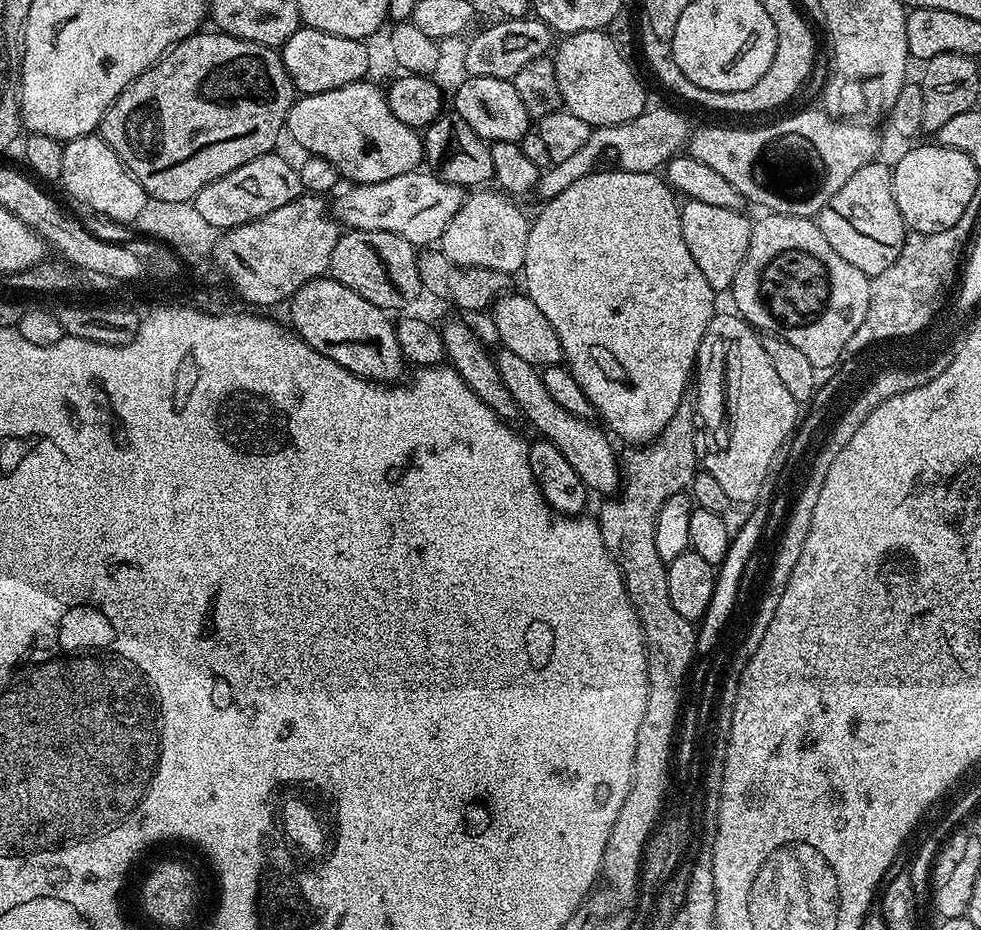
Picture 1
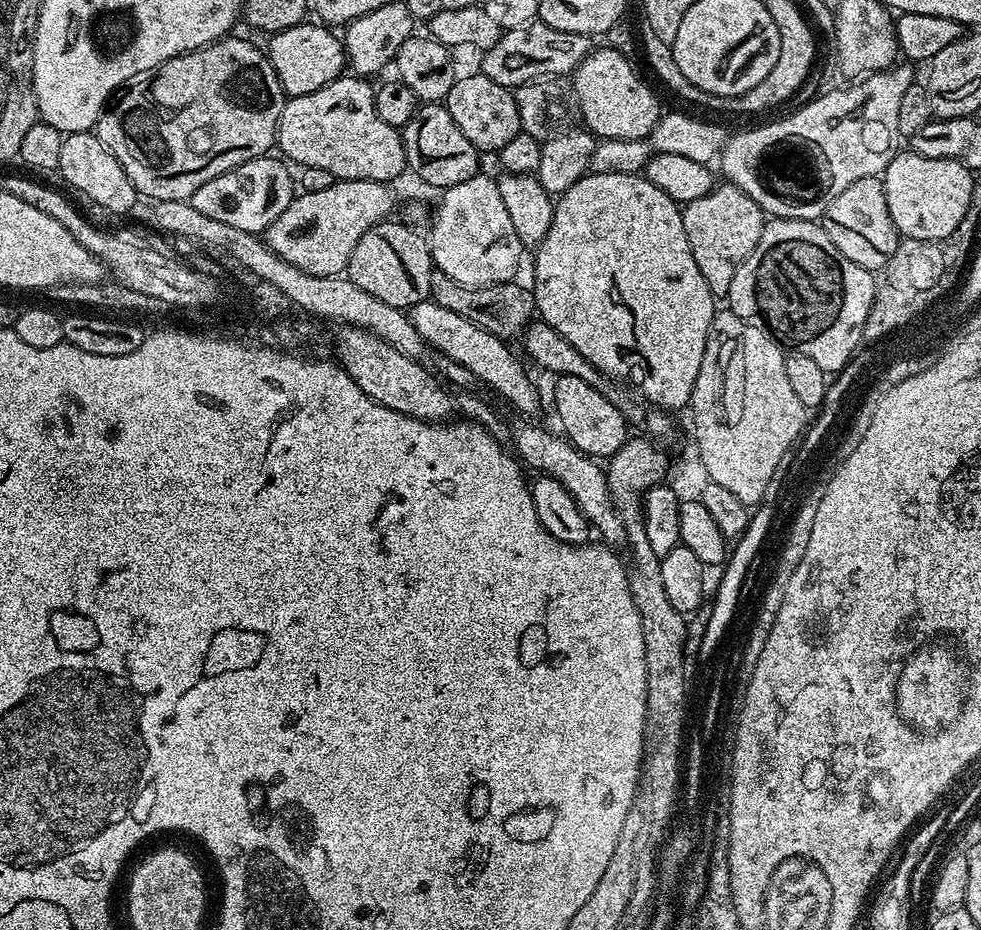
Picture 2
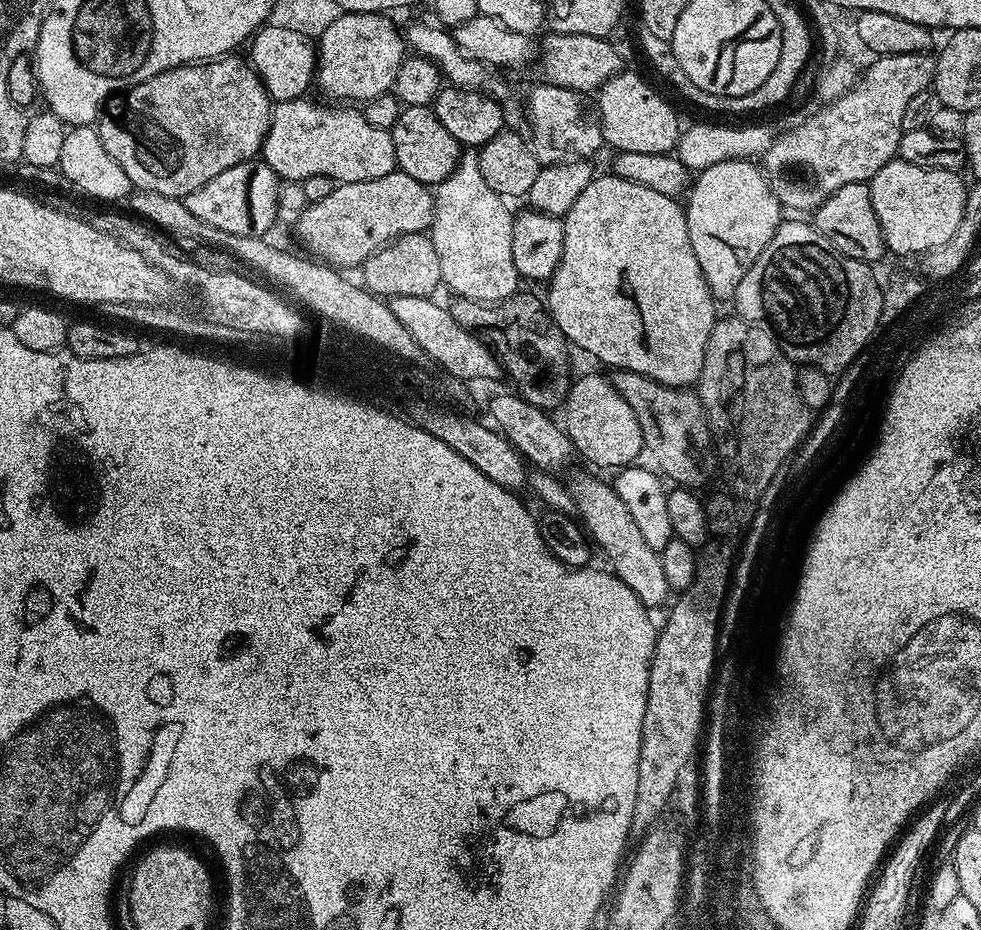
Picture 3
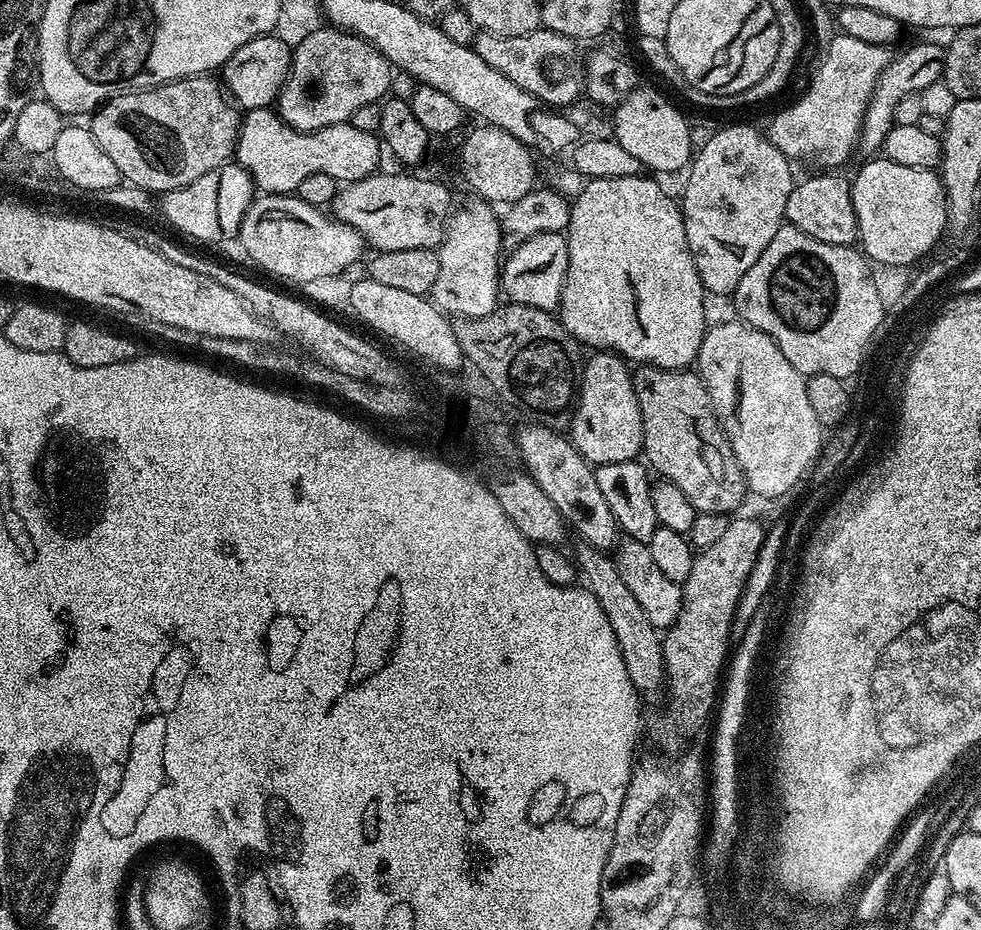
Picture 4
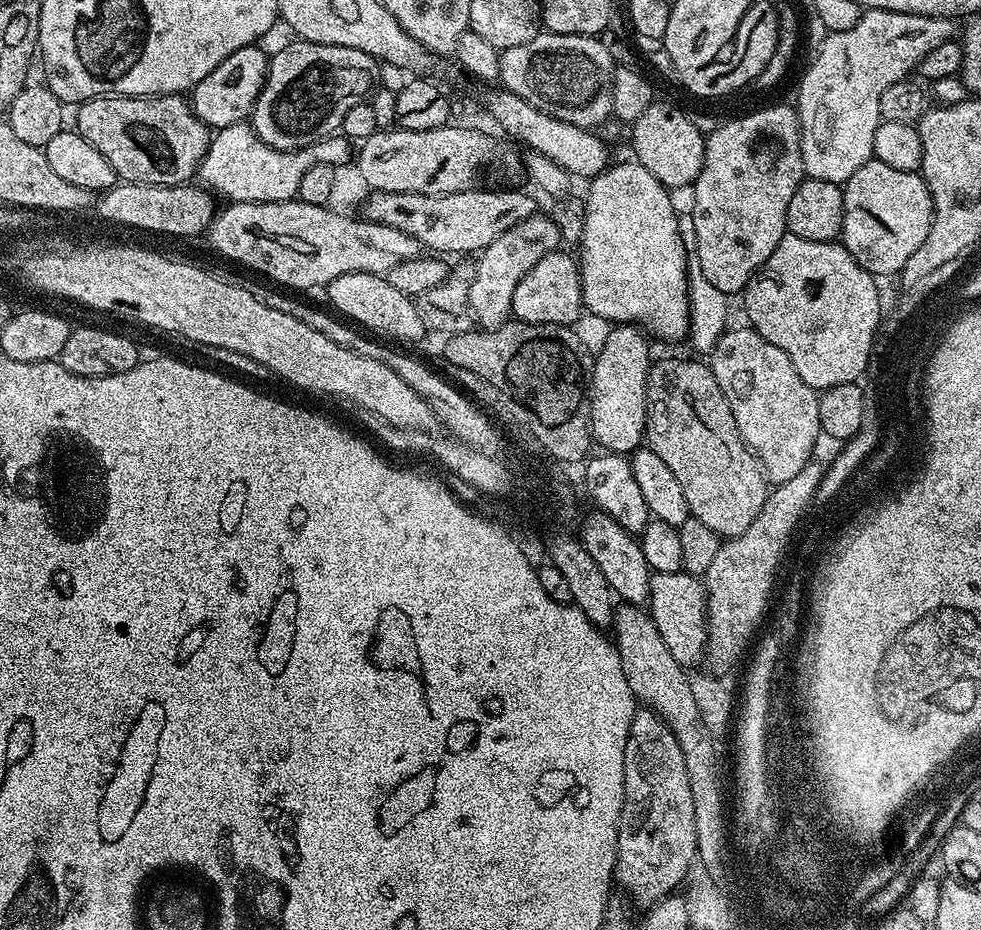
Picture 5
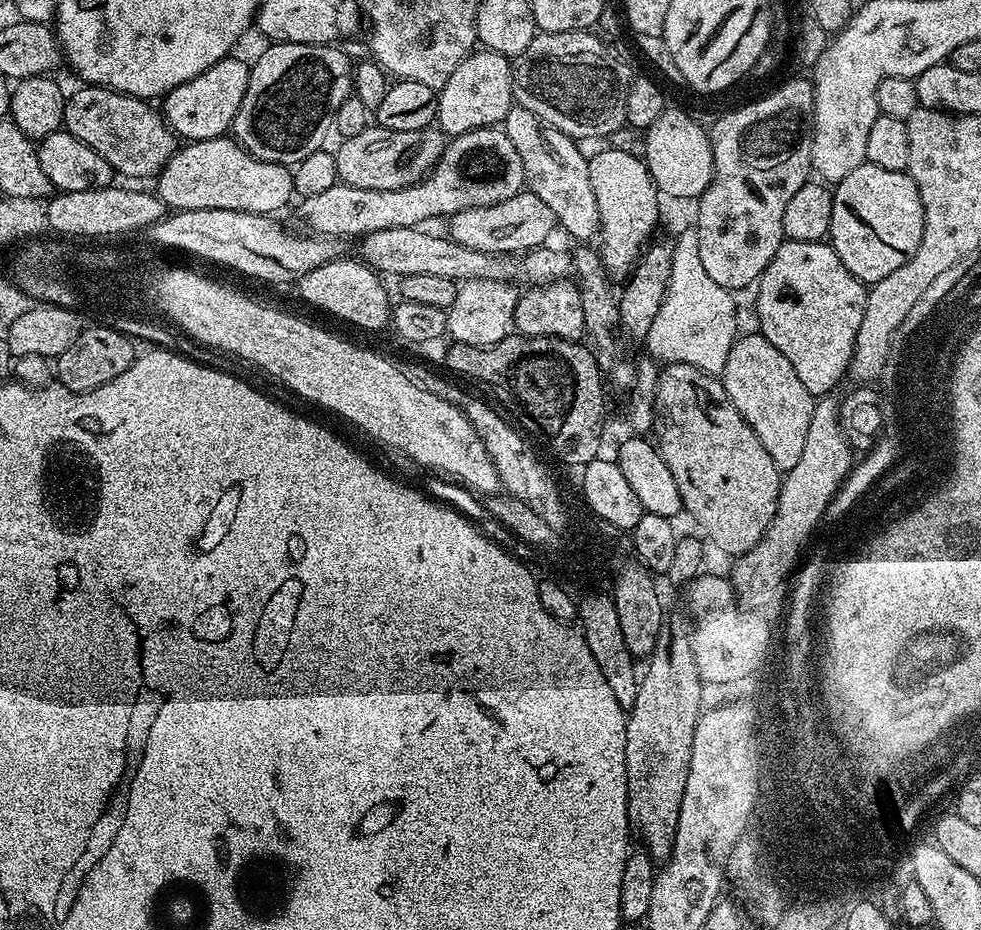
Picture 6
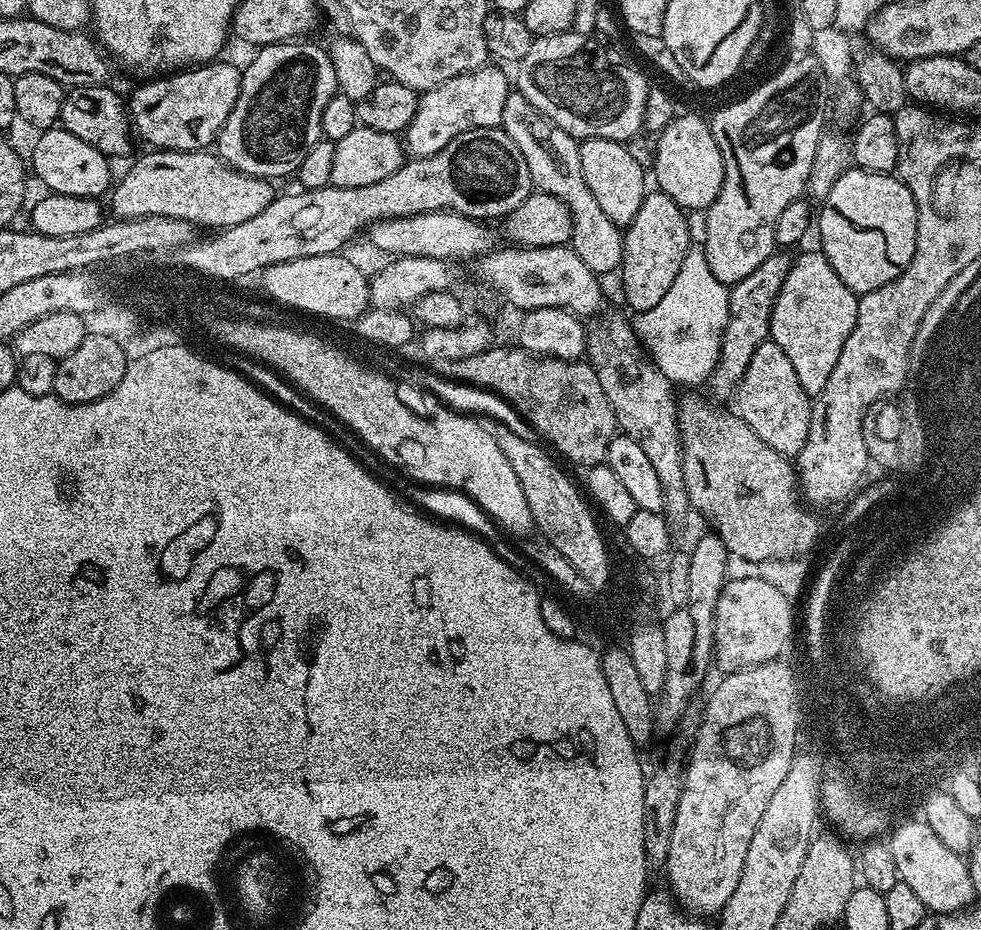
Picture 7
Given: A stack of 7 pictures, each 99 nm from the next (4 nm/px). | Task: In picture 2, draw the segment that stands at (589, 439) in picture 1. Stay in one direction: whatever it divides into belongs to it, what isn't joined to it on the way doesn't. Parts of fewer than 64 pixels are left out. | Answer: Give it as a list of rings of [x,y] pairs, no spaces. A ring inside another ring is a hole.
[[[430,298],[414,305],[410,317],[425,345],[432,347],[433,344],[440,356],[466,366],[484,388],[493,388],[510,407],[520,411],[517,413],[521,417],[535,417],[535,412],[540,408],[540,396],[524,369],[525,361],[519,355],[516,357],[505,341],[482,330],[482,326],[474,326],[474,322],[462,318],[462,314],[454,314],[454,310],[446,310],[446,306],[438,306]]]

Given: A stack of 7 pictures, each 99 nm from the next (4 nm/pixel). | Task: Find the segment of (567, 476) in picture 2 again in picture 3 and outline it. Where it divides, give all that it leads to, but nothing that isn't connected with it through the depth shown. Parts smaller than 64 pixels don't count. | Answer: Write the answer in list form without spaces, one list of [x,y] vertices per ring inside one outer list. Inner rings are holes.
[[[576,476],[570,481],[570,491],[573,502],[576,503],[575,515],[581,520],[579,523],[598,552],[600,547],[601,554],[608,559],[607,567],[612,575],[617,576],[626,586],[630,586],[630,590],[634,590],[634,594],[643,602],[645,608],[655,610],[659,604],[667,605],[670,589],[666,582],[666,573],[662,570],[660,553],[650,550],[650,545],[644,541],[637,524],[626,511],[622,498],[618,498],[615,487],[609,481],[607,484],[596,476]]]

